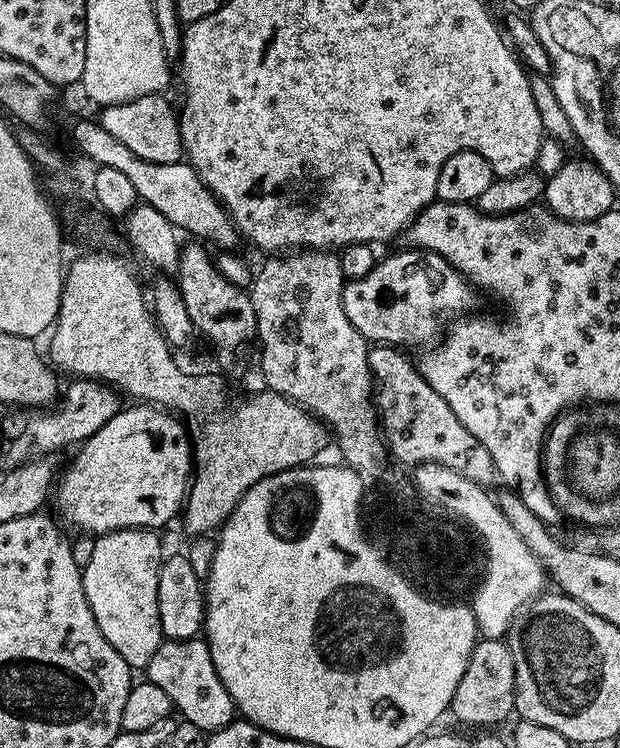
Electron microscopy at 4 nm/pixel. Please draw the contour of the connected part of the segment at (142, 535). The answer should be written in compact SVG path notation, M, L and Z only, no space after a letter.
M123 528L117 532L106 532L95 537L96 545L88 556L88 564L83 565L84 593L86 602L90 602L90 610L94 610L94 622L98 622L98 630L126 658L133 670L147 669L150 658L160 649L162 633L158 618L158 570L162 563L160 556L160 540L155 531L143 528Z

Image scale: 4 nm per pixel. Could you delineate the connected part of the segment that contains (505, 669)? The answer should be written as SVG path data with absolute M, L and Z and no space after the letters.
M477 639L474 650L470 654L470 662L466 666L466 674L462 682L458 682L458 690L452 699L451 715L456 715L464 724L500 724L508 715L513 715L516 706L516 667L512 648L503 639Z

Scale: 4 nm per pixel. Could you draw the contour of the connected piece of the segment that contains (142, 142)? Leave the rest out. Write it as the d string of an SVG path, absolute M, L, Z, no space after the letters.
M167 95L143 96L125 104L109 104L99 109L98 123L112 134L126 150L138 154L146 162L179 164L185 155L180 119L177 109L167 100Z

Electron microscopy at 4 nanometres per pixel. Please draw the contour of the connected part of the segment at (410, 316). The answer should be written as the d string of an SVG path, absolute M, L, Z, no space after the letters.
M423 250L407 251L396 252L385 260L383 257L370 274L348 280L344 285L342 302L346 318L354 322L369 342L380 346L431 345L441 335L449 317L456 318L473 311L472 285L446 262L446 258Z

